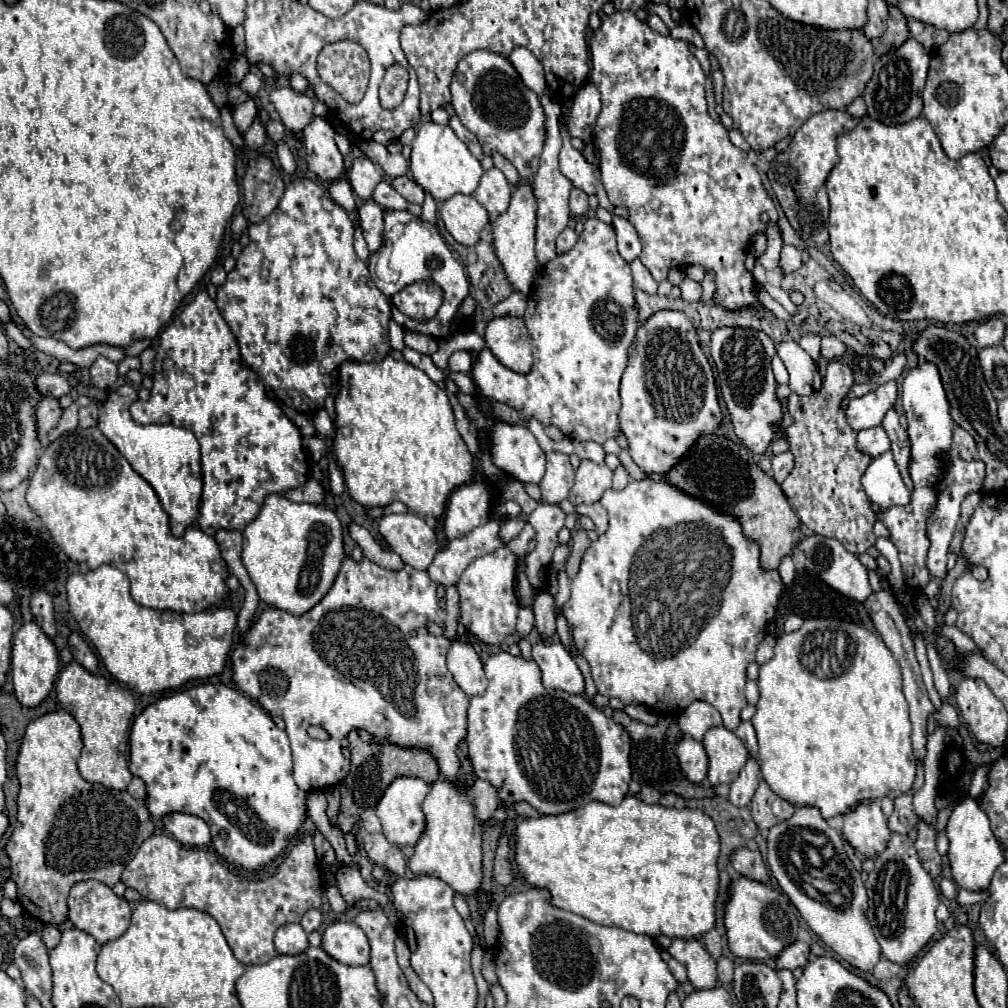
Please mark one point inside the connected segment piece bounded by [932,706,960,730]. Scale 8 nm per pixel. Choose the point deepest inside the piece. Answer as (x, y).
(948, 718)

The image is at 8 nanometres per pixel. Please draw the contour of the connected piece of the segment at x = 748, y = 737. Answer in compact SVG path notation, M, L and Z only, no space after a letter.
M742 722L742 724L738 726L738 730L736 730L736 736L738 736L740 740L744 740L746 748L750 750L750 754L756 754L756 752L758 752L756 734L754 734L754 728L752 728L752 724L750 724L750 722Z

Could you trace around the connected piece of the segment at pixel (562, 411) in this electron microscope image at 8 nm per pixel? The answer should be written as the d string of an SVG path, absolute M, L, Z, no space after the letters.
M584 218L584 232L580 234L578 244L570 252L560 254L556 260L548 262L542 268L536 292L532 292L528 300L524 320L532 336L534 352L534 364L530 372L512 372L504 364L500 364L488 348L484 348L472 368L472 378L480 392L486 398L504 402L520 410L526 418L540 420L544 426L558 426L572 440L592 440L596 444L604 444L604 440L616 438L620 434L618 386L620 376L628 364L628 346L636 336L638 316L630 266L616 250L616 236L610 224L600 222L598 218Z

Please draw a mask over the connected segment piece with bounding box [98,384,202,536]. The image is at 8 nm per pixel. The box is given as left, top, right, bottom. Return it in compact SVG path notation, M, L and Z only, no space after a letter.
M124 384L114 392L110 392L110 396L100 404L98 428L130 462L130 466L154 488L164 512L170 516L172 534L182 536L184 530L198 518L198 506L202 496L200 446L196 436L188 428L180 428L172 424L168 426L136 424L128 408L137 400L137 390L130 384Z

